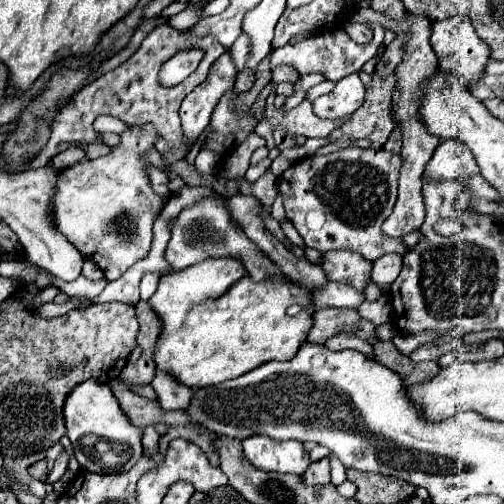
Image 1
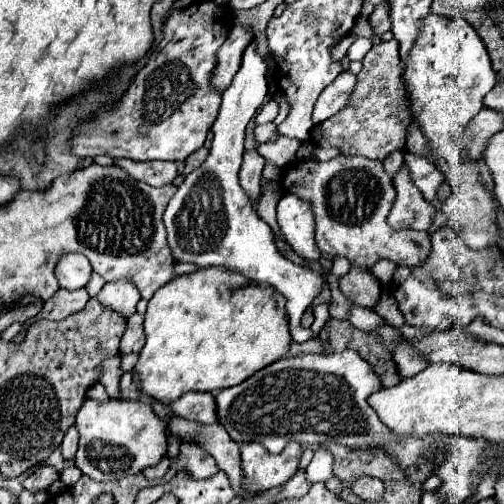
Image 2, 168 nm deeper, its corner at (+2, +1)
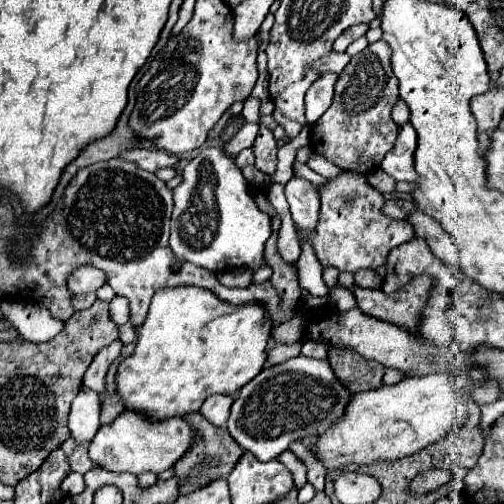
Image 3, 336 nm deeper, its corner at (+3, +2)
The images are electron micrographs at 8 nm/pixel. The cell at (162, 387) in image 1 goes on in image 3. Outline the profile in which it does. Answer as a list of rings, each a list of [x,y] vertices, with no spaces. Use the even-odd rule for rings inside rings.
[[[210,395],[200,407],[200,415],[206,417],[212,425],[222,427],[230,415],[232,401],[234,401],[232,395]]]

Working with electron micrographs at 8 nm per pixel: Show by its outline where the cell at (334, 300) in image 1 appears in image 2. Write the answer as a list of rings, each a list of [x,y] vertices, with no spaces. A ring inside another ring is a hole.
[[[253,40],[243,54],[239,72],[233,76],[233,82],[221,98],[221,108],[211,128],[215,138],[209,148],[209,156],[201,166],[185,176],[169,200],[163,220],[169,234],[169,246],[177,262],[193,262],[199,268],[227,268],[231,272],[243,274],[249,280],[255,280],[257,284],[269,284],[279,290],[287,300],[291,338],[301,344],[315,338],[310,329],[301,327],[301,314],[323,290],[323,280],[317,272],[301,268],[279,254],[275,246],[275,232],[257,216],[249,196],[239,184],[245,126],[257,114],[267,96],[265,70],[265,62],[255,52]]]

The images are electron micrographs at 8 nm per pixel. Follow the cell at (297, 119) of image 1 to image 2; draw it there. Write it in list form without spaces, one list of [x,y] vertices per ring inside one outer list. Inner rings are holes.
[[[261,124],[261,126],[255,126],[255,142],[257,142],[257,144],[275,140],[275,136],[277,136],[277,126],[275,126],[275,124]]]

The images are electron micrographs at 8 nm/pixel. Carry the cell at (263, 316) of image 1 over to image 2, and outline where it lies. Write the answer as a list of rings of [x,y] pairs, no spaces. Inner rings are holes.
[[[209,268],[177,276],[173,278],[173,282],[167,282],[167,286],[157,290],[157,294],[149,300],[145,312],[145,334],[147,342],[139,352],[139,360],[133,372],[139,378],[139,390],[145,396],[155,398],[157,402],[163,404],[171,404],[191,390],[219,392],[223,388],[237,386],[239,382],[247,380],[261,368],[287,356],[291,342],[289,322],[285,316],[285,298],[281,298],[277,290],[273,290],[271,286],[263,288],[249,278],[241,278],[239,274],[225,274],[225,270],[209,270]]]

